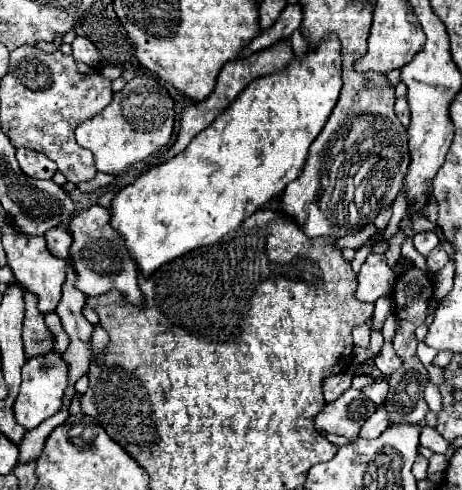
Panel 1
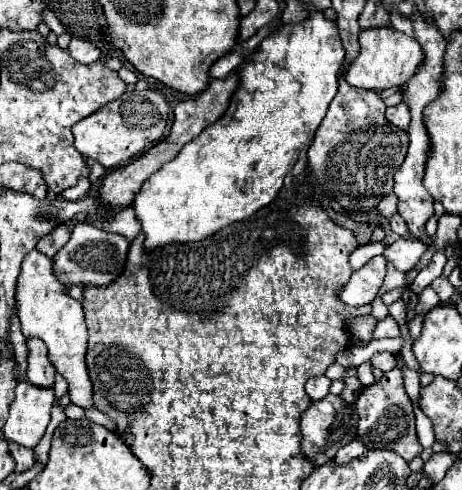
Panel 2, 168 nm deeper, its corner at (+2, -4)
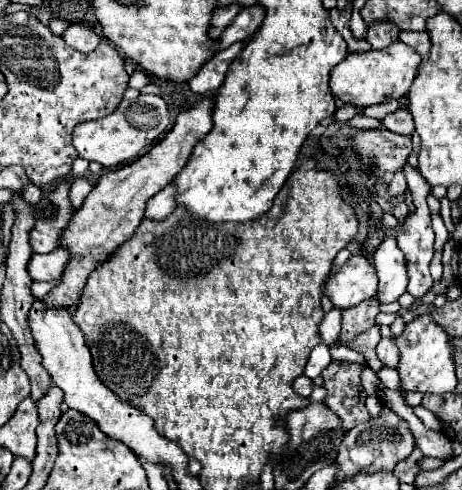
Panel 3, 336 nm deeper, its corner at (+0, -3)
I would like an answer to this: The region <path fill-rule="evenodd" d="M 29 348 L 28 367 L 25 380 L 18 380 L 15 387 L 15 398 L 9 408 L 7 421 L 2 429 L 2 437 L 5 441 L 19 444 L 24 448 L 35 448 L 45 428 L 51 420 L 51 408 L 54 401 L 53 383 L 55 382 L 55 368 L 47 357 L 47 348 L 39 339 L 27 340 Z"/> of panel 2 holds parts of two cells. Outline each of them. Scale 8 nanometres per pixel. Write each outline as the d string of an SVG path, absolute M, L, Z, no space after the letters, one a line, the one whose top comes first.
M39 339L27 340L29 348L26 380L33 387L52 389L55 382L55 368L47 357L47 348Z
M18 380L15 398L2 429L5 441L24 448L35 448L51 420L53 389L33 387L28 380Z

